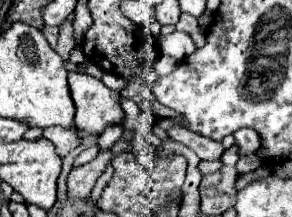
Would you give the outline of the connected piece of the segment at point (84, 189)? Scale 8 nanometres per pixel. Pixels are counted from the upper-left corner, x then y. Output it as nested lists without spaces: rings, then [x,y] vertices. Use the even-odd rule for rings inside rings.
[[[100,152],[98,158],[94,158],[92,162],[80,166],[80,168],[74,168],[70,174],[68,174],[68,198],[70,200],[84,200],[90,196],[92,188],[94,188],[94,182],[98,180],[98,176],[104,172],[104,166],[114,158],[112,152]]]

